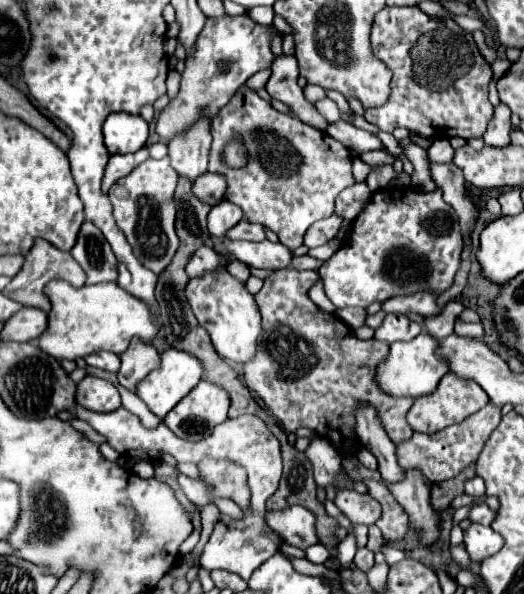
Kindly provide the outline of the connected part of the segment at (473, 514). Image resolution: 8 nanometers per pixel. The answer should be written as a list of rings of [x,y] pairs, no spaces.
[[[478,504],[478,506],[472,506],[472,510],[468,512],[466,518],[472,520],[472,522],[478,522],[478,524],[490,526],[492,520],[494,520],[494,512],[488,508],[488,504]]]

